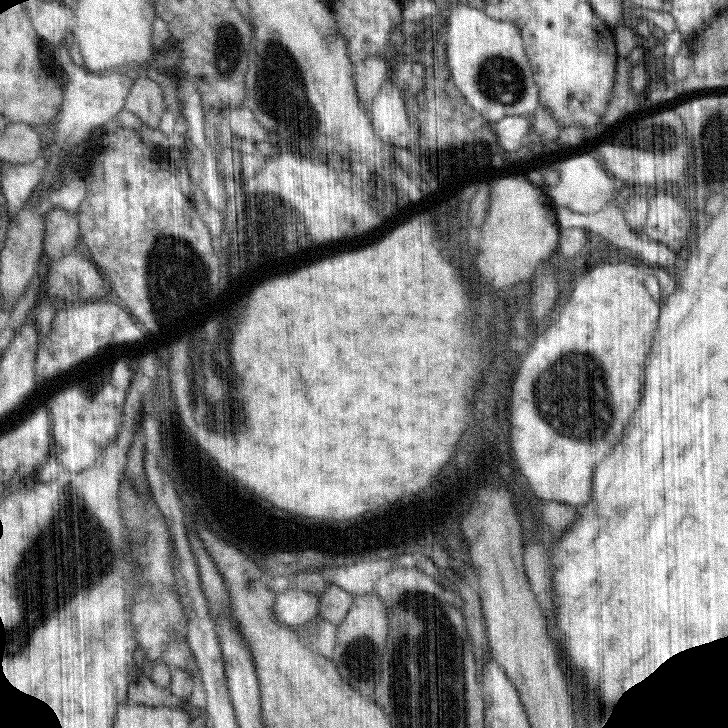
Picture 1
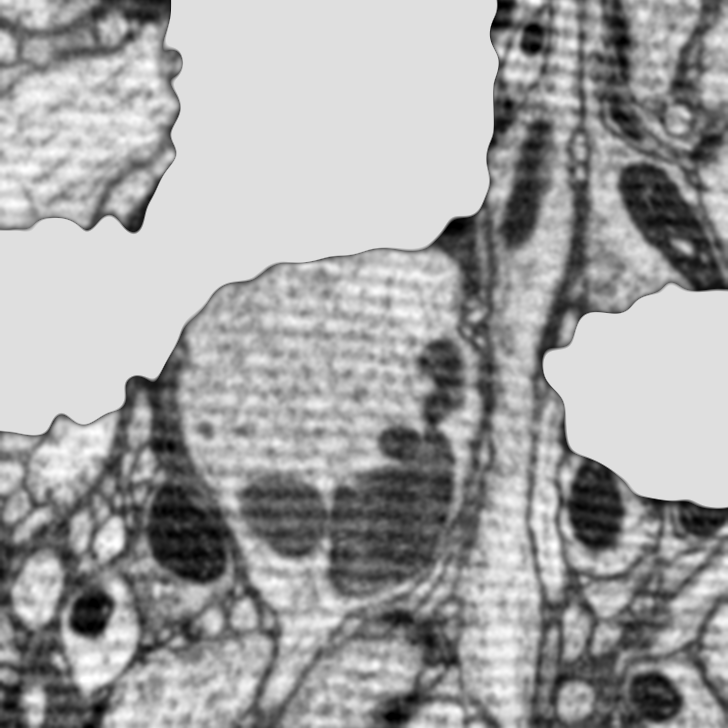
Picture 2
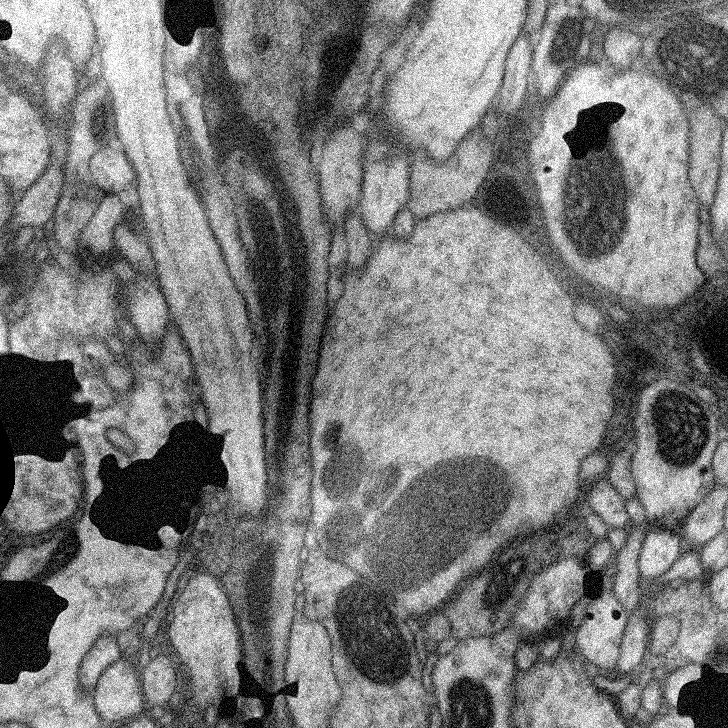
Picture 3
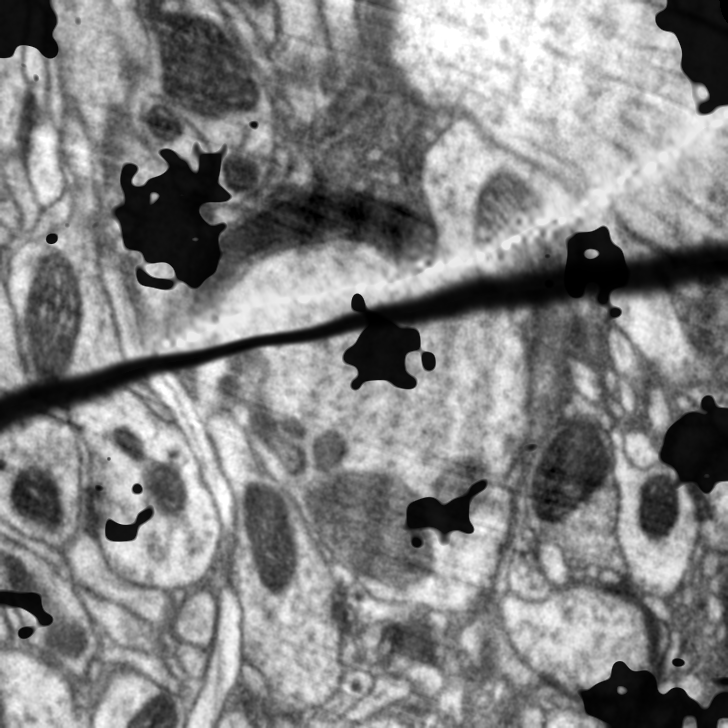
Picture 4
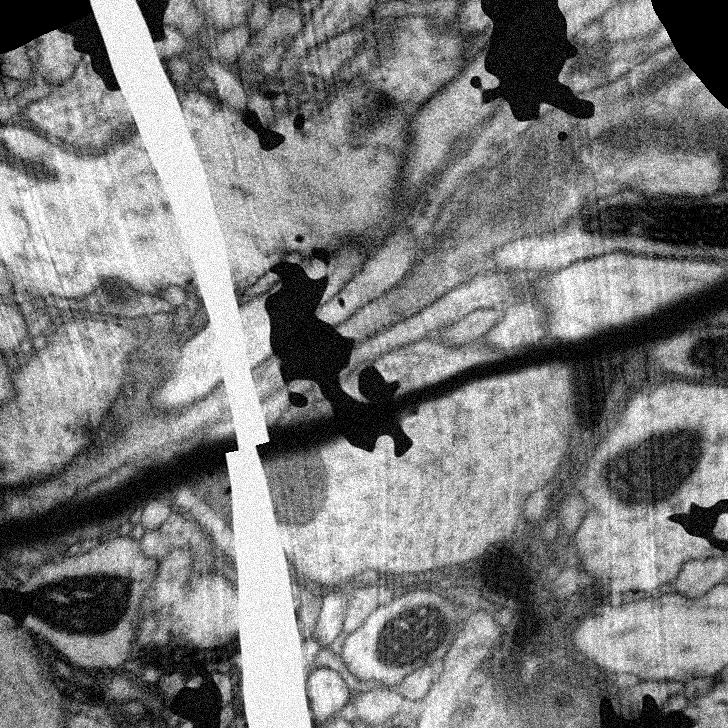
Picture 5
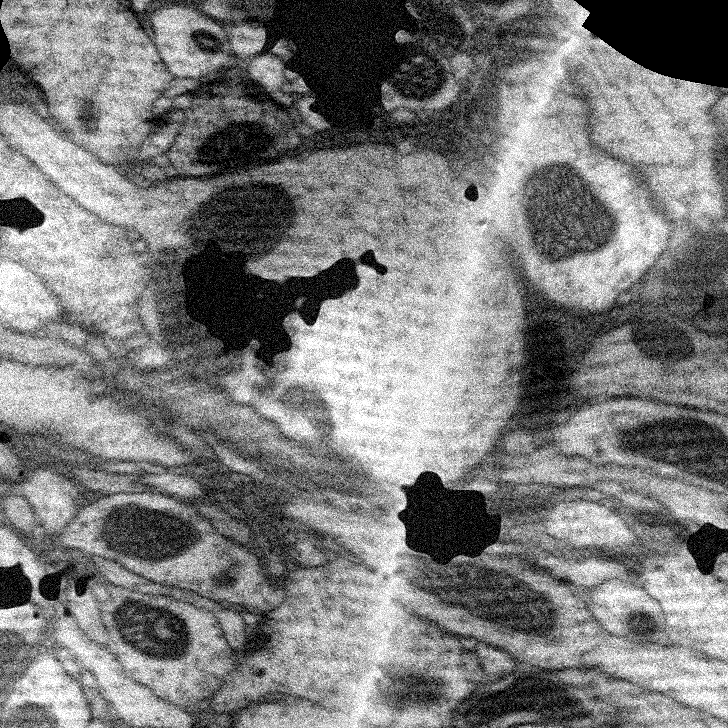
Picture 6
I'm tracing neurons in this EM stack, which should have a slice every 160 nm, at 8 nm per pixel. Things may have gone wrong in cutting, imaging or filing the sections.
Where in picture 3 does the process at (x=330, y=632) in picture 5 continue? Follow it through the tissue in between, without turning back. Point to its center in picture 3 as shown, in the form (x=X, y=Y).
(x=603, y=501)

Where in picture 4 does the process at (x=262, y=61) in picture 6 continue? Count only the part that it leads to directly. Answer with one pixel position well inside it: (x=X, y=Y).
(x=641, y=451)

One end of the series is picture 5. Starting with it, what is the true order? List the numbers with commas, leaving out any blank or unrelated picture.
5, 3, 6, 2, 4, 1

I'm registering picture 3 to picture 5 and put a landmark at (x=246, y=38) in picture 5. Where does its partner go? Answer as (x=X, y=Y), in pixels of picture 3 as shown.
(x=14, y=341)

